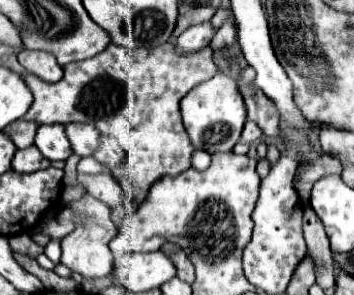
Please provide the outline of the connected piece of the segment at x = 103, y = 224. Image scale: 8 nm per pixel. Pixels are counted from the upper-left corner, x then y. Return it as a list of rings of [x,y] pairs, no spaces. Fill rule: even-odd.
[[[90,193],[82,195],[78,201],[72,201],[70,207],[84,213],[84,215],[88,215],[88,221],[84,225],[78,225],[70,235],[66,235],[62,239],[60,263],[66,265],[70,271],[80,273],[82,277],[88,277],[88,279],[110,275],[112,269],[114,269],[114,259],[112,259],[110,249],[108,249],[108,243],[118,233],[114,223],[110,221],[110,207],[106,203],[102,203],[100,199],[92,197]]]

